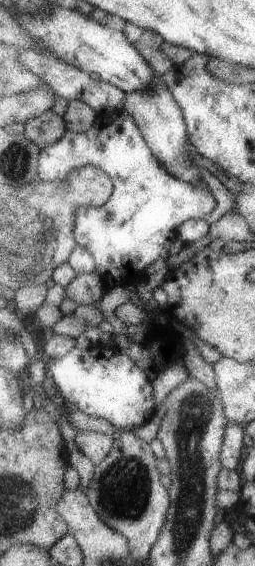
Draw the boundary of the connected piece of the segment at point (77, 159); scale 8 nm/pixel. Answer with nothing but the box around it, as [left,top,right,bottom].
[38,111,216,288]

